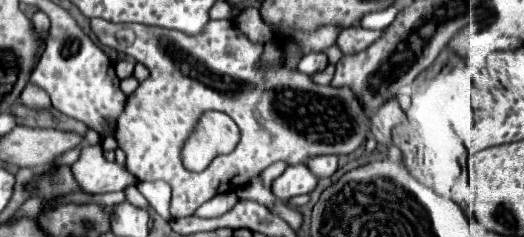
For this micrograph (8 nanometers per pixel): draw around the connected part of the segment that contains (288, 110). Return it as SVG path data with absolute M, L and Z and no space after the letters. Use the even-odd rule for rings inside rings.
M100 18L90 20L90 26L92 26L92 32L96 34L96 38L98 38L100 44L110 46L110 48L116 46L114 50L124 52L124 54L136 58L138 62L142 62L142 64L150 70L150 76L148 76L144 82L140 82L140 86L138 86L138 90L136 90L134 94L128 96L128 104L126 104L124 116L120 116L120 120L118 120L118 128L116 128L114 138L116 138L116 142L118 142L118 146L120 146L120 148L124 150L124 154L126 154L126 168L128 168L140 182L144 182L144 180L164 180L164 182L168 182L168 184L172 186L172 204L170 204L170 214L172 214L172 218L192 216L204 202L208 202L208 200L214 198L216 194L228 192L228 190L236 190L236 188L248 184L252 178L256 178L264 168L268 168L268 166L274 164L274 162L286 162L288 166L296 166L296 164L306 164L306 160L310 160L310 158L314 158L314 156L324 156L324 154L350 154L350 152L354 152L354 150L366 140L366 136L370 134L368 114L366 114L366 110L364 110L364 104L362 104L362 102L358 100L358 96L352 92L352 88L348 88L348 86L336 88L336 86L332 86L332 84L316 84L308 74L302 74L302 72L296 72L296 70L288 70L288 68L284 68L284 66L266 66L266 68L264 68L264 66L260 64L260 62L262 62L262 44L252 44L252 42L236 28L234 22L228 22L228 20L212 20L212 22L208 24L208 32L204 32L204 36L184 36L182 32L176 32L176 30L168 30L168 28L160 28L160 26L146 26L146 24L112 24L112 22L104 22L104 20L100 20ZM208 110L218 110L218 112L228 114L228 116L238 124L238 128L240 128L240 142L238 142L238 146L236 146L230 154L220 154L220 156L216 156L206 170L202 170L202 172L190 172L190 170L186 170L184 164L182 164L182 148L184 148L186 140L190 138L190 134L196 130L196 124L198 124L200 116L202 116L204 112L208 112Z

